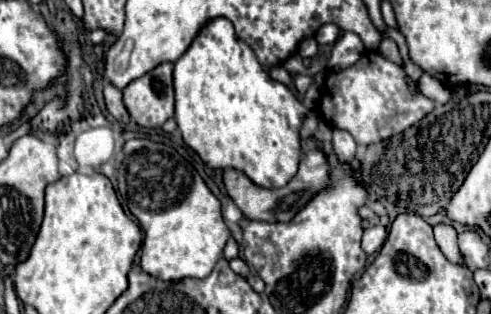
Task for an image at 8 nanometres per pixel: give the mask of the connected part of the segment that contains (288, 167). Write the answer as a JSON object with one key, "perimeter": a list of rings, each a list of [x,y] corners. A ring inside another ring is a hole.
{"perimeter":[[[216,17],[216,19],[212,19],[210,23],[206,23],[206,25],[200,29],[200,33],[194,37],[194,41],[192,41],[192,45],[186,49],[186,53],[174,63],[174,91],[176,91],[176,115],[174,115],[174,119],[176,119],[176,123],[178,123],[178,129],[180,129],[180,133],[182,133],[182,139],[184,139],[186,145],[190,145],[190,147],[200,155],[200,159],[202,159],[208,167],[212,167],[212,169],[226,169],[226,167],[240,169],[240,171],[244,171],[256,185],[262,185],[262,187],[272,187],[274,183],[282,183],[282,181],[284,181],[284,185],[286,185],[286,183],[296,175],[298,161],[300,161],[300,155],[302,155],[302,151],[300,151],[300,125],[302,125],[302,117],[308,113],[308,107],[306,107],[304,103],[300,103],[300,101],[294,97],[294,93],[292,93],[286,85],[282,85],[282,83],[271,79],[270,75],[264,71],[262,65],[258,63],[258,57],[254,55],[252,47],[238,39],[238,35],[236,35],[236,31],[234,31],[234,25],[232,25],[226,17]]]}

